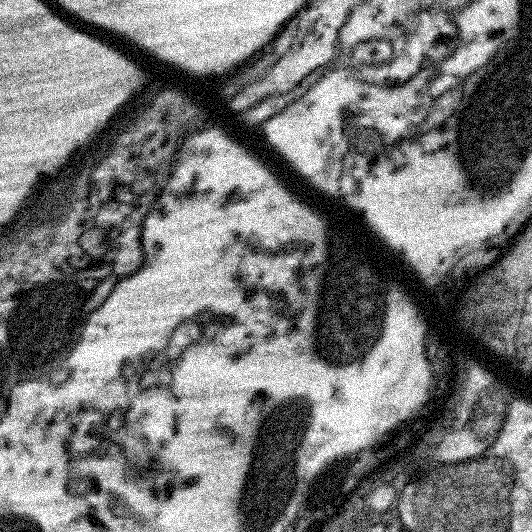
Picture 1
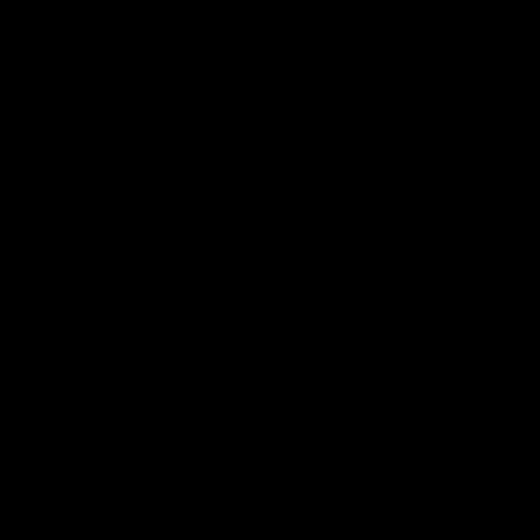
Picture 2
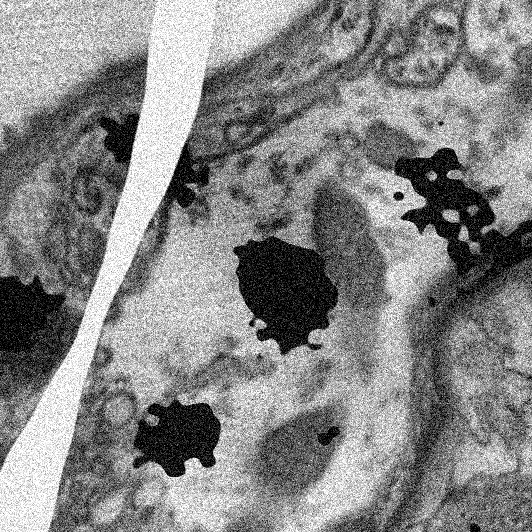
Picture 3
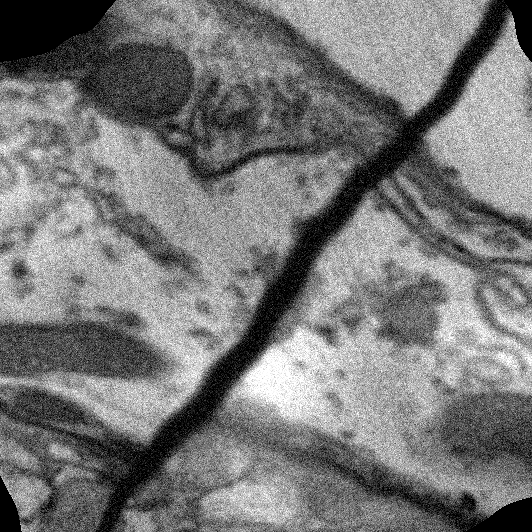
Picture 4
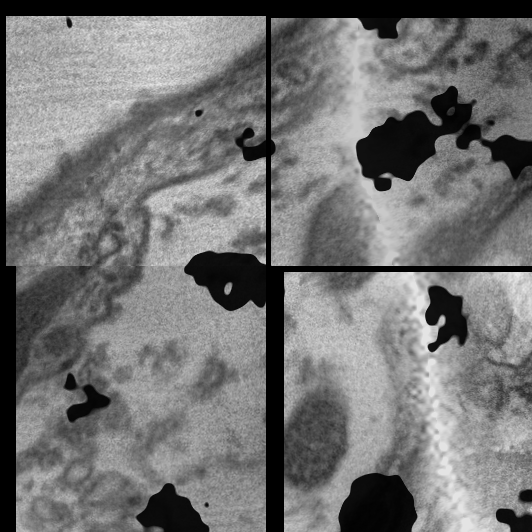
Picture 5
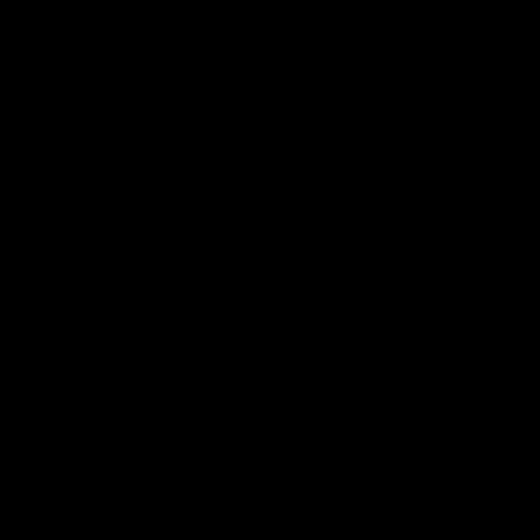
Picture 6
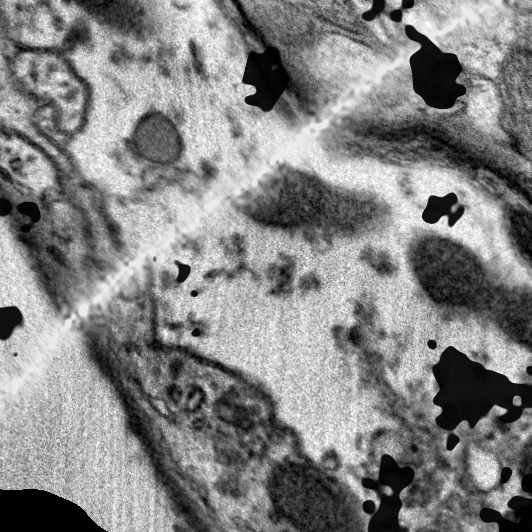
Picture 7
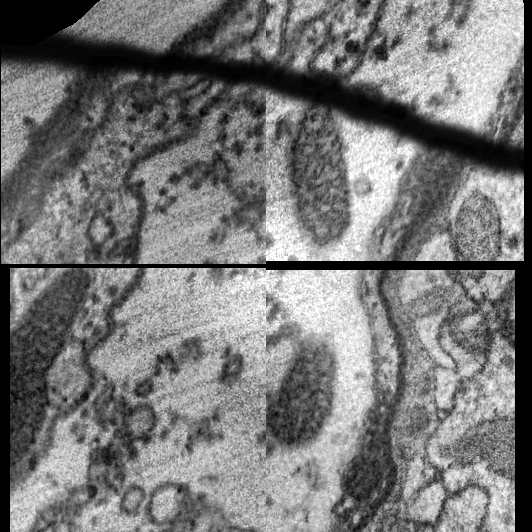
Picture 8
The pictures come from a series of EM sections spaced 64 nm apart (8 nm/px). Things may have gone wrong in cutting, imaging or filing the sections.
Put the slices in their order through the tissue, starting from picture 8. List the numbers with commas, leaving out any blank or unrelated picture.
8, 5, 3, 7, 4, 1

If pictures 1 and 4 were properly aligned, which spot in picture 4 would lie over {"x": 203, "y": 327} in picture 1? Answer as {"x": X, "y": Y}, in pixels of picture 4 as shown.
{"x": 171, "y": 258}

